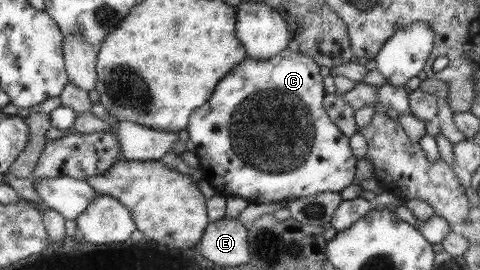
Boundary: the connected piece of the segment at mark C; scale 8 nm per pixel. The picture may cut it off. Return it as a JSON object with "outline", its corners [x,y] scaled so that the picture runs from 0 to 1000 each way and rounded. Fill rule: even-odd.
{"outline":[[[602,167],[588,181],[579,200],[565,207],[560,219],[527,219],[517,207],[508,211],[471,281],[463,285],[444,348],[433,374],[413,404],[402,404],[396,419],[394,452],[385,467],[392,493],[392,522],[400,526],[404,556],[400,563],[413,581],[415,615],[410,648],[421,656],[454,722],[467,730],[494,726],[506,733],[519,756],[558,756],[563,748],[604,748],[619,733],[667,719],[669,711],[708,715],[721,689],[729,689],[738,663],[738,578],[729,570],[725,519],[710,493],[708,474],[692,448],[685,419],[677,407],[679,356],[679,289],[671,289],[671,244],[663,244],[646,204],[629,196]]]}

